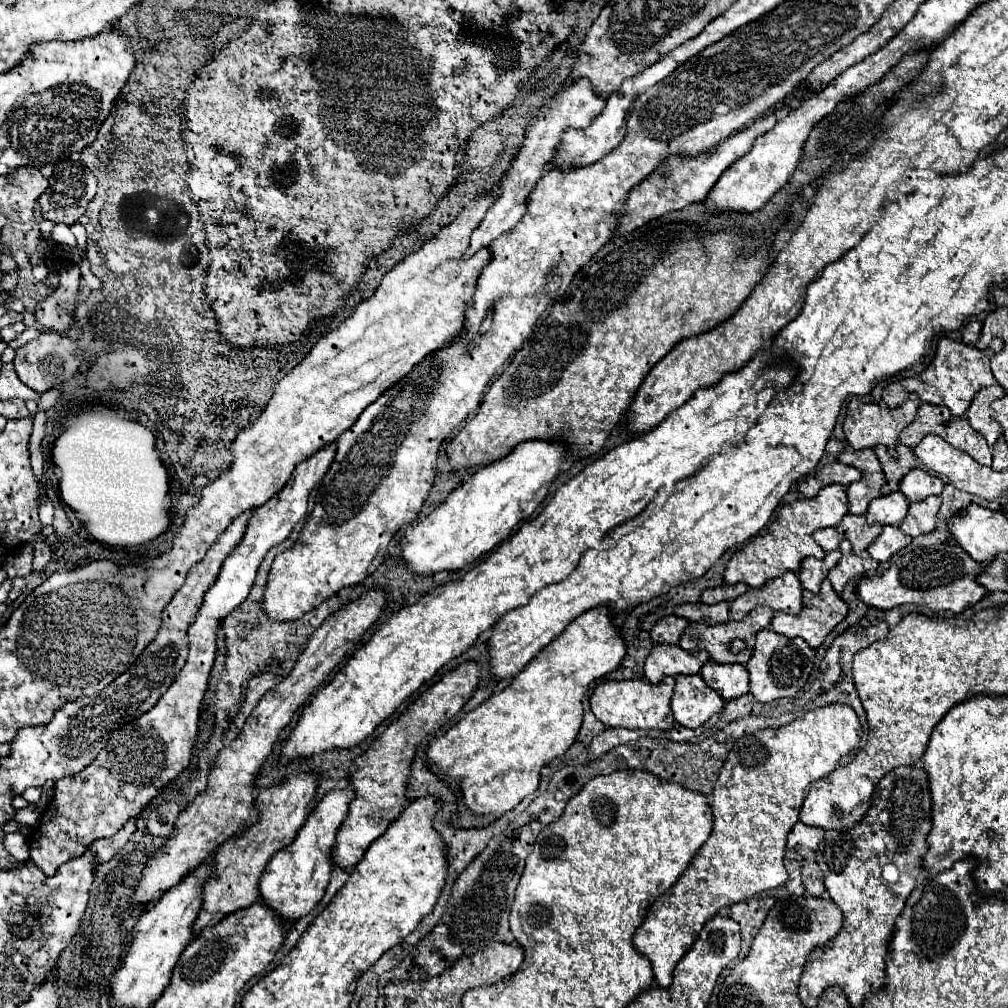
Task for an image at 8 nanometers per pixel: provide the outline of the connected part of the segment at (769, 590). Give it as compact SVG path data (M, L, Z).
M786 572L762 588L750 588L730 604L730 618L742 620L756 606L770 606L774 612L798 614L802 610L802 586L798 576L794 572Z

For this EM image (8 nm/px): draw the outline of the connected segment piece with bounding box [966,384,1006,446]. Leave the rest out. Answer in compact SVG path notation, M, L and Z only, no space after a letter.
M998 384L982 388L974 396L974 400L972 400L972 404L970 404L968 412L966 412L966 418L968 418L970 426L974 430L978 430L986 438L988 446L994 446L996 440L998 440L998 436L1002 434L1002 426L990 416L990 404L994 400L1002 398L1004 394L1006 394L1006 390L1002 386L998 386Z

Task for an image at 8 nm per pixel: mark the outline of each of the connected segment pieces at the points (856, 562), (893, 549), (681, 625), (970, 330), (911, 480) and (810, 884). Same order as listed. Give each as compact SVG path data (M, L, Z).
M844 540L844 542L840 544L840 552L842 552L840 562L838 562L838 564L830 570L830 574L828 574L832 586L834 586L834 590L836 590L838 594L842 594L844 586L848 584L848 580L852 580L852 578L856 578L856 576L860 576L860 574L864 572L862 558L852 552L852 546L850 546L848 540Z
M884 526L882 534L870 544L868 554L876 562L888 562L892 554L896 554L902 548L906 548L910 542L912 542L912 538L906 536L906 534L902 534L900 528L896 528L896 526Z
M666 616L662 618L650 632L652 640L656 644L676 644L680 640L680 634L684 632L684 628L688 626L688 620L686 618L680 618L680 616Z
M978 320L968 322L968 324L966 324L966 328L964 328L964 334L962 334L962 342L964 342L964 344L974 346L974 344L976 344L976 340L980 338L980 330L982 330L982 324L980 324Z
M920 468L910 470L900 482L900 490L904 492L904 496L910 502L918 502L928 496L940 496L942 488L944 488L944 484L938 476L932 476Z
M804 860L804 866L802 866L802 882L804 882L804 888L810 896L814 898L822 898L824 896L824 878L822 878L822 870L816 862L810 862L810 860Z

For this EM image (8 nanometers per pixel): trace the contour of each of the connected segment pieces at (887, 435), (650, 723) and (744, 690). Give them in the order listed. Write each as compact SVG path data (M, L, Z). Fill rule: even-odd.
M910 394L908 400L898 406L898 408L888 408L888 406L880 406L880 404L864 404L856 398L850 400L848 404L848 416L844 420L844 434L848 444L854 450L862 450L862 448L874 448L878 444L884 444L892 454L894 454L894 446L898 440L898 434L914 422L916 414L918 414L918 406L920 406L920 398L916 394Z
M662 678L660 684L650 684L642 680L610 680L594 688L590 696L590 708L594 716L610 728L630 728L630 730L670 730L674 726L674 716L670 710L670 698L674 690L674 678Z
M710 660L702 666L700 676L724 700L734 700L748 694L748 670L742 664L718 664Z

